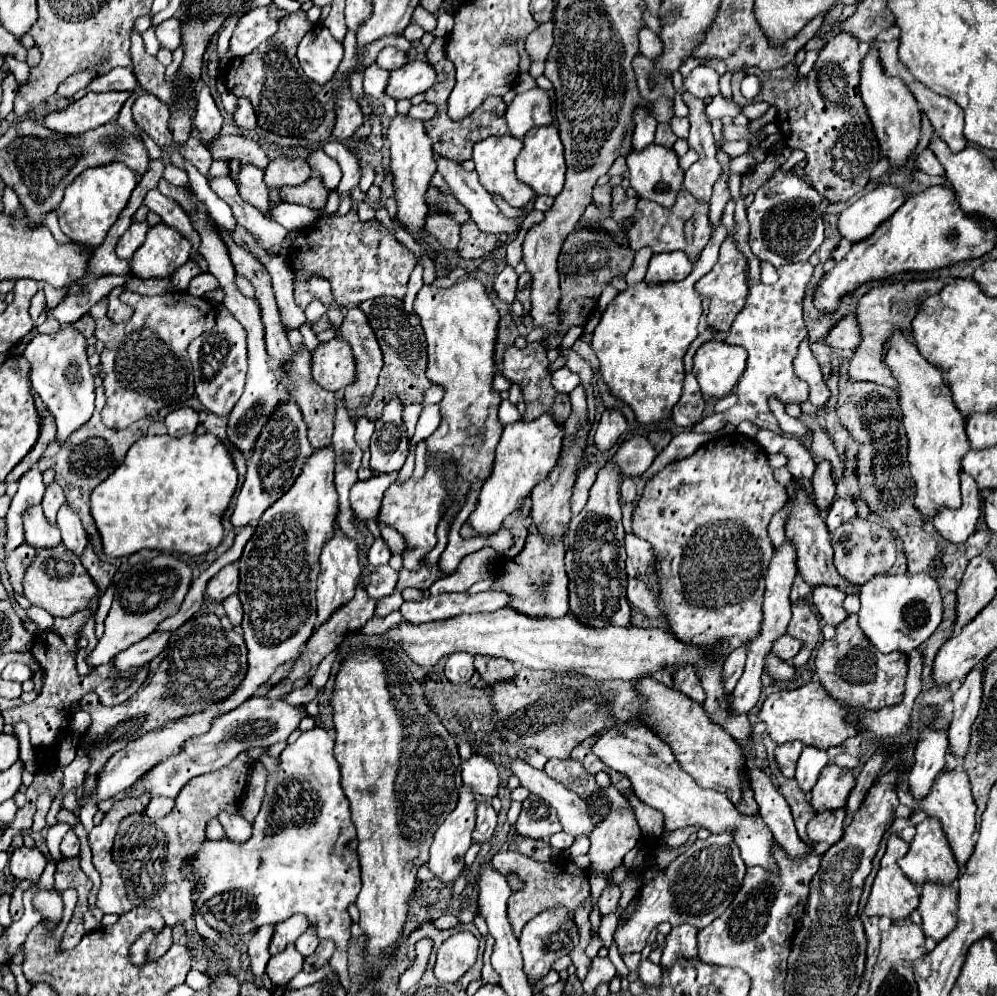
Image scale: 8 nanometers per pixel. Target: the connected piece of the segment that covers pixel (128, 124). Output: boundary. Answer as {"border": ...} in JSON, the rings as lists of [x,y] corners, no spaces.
{"border":[[[138,89],[135,90],[132,95],[127,99],[127,101],[124,103],[122,109],[119,112],[119,116],[117,119],[117,123],[124,128],[125,130],[130,131],[131,133],[133,133],[133,135],[141,140],[141,137],[138,133],[137,130],[137,126],[136,123],[133,120],[133,116],[132,116],[132,112],[131,112],[131,108],[132,105],[134,103],[134,101],[142,94],[144,94],[145,92]]]}

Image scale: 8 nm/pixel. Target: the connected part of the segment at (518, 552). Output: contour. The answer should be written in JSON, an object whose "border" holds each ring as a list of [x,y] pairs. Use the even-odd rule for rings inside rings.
{"border":[[[522,504],[504,522],[504,526],[510,528],[514,534],[514,546],[508,550],[512,564],[504,566],[506,572],[502,572],[496,578],[492,588],[512,594],[510,604],[518,612],[536,614],[536,616],[554,616],[554,618],[564,616],[568,612],[568,576],[564,570],[564,544],[562,540],[558,540],[552,546],[548,546],[536,532],[530,516],[524,522],[520,522],[518,518],[520,510],[522,510]]]}

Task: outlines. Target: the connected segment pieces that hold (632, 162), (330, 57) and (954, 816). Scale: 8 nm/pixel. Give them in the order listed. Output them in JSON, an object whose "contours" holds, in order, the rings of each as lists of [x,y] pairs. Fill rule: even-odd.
{"contours":[[[[650,144],[640,154],[630,152],[626,158],[626,164],[628,164],[628,172],[630,172],[630,186],[638,192],[640,198],[658,202],[660,206],[666,206],[666,208],[670,208],[676,202],[680,190],[684,188],[684,172],[682,172],[682,168],[678,164],[678,156],[672,148]]],[[[316,24],[298,44],[298,62],[306,76],[318,84],[334,78],[344,56],[344,46],[332,38],[324,24]]],[[[942,770],[932,786],[932,790],[928,792],[928,798],[920,798],[920,802],[916,802],[916,798],[912,798],[912,794],[908,794],[906,790],[898,790],[898,798],[900,804],[908,806],[912,812],[926,812],[926,816],[938,818],[942,824],[942,830],[952,846],[952,852],[956,856],[956,860],[960,862],[960,868],[968,862],[968,858],[972,856],[974,850],[974,830],[976,830],[976,804],[970,792],[970,782],[966,772],[962,770]]]]}

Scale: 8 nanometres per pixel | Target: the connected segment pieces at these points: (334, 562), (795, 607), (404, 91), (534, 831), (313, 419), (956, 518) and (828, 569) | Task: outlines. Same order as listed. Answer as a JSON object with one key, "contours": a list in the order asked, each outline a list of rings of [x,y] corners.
{"contours":[[[[334,528],[334,534],[328,542],[322,546],[322,556],[320,556],[322,572],[318,576],[318,590],[316,590],[316,600],[318,600],[318,624],[324,624],[328,616],[340,608],[340,604],[346,604],[348,598],[352,598],[354,588],[360,580],[360,566],[358,566],[358,550],[356,542],[348,538],[340,528]]],[[[806,600],[792,604],[792,620],[790,620],[786,632],[792,638],[796,638],[796,640],[802,642],[802,648],[800,648],[798,656],[792,660],[792,664],[794,666],[804,666],[808,662],[814,646],[820,640],[820,624],[818,624],[818,618],[812,612],[812,608],[806,604]]],[[[408,62],[402,68],[394,70],[390,74],[390,84],[386,88],[386,92],[396,98],[412,98],[414,94],[426,92],[430,86],[436,84],[436,70],[430,62]]],[[[530,794],[522,802],[522,812],[514,826],[518,834],[536,840],[548,840],[562,828],[560,820],[556,818],[556,810],[552,810],[552,806],[548,806],[548,802],[542,798],[536,798],[536,794]]],[[[302,346],[298,352],[292,352],[292,366],[284,370],[284,374],[278,374],[278,384],[286,390],[292,390],[292,400],[300,406],[304,414],[304,422],[308,424],[308,440],[312,448],[324,448],[330,446],[332,430],[334,430],[334,416],[336,416],[336,396],[334,392],[328,392],[320,388],[312,376],[310,376],[310,352],[306,346]]],[[[960,470],[960,480],[962,506],[956,510],[940,508],[930,520],[948,542],[964,542],[976,530],[976,522],[980,518],[980,492],[976,482],[972,482],[970,474],[964,470]]],[[[796,480],[796,490],[794,494],[788,498],[790,504],[790,514],[788,514],[788,522],[784,524],[786,530],[786,538],[792,542],[794,550],[796,550],[796,566],[798,566],[798,574],[812,586],[820,586],[820,584],[830,584],[836,586],[840,590],[844,590],[846,594],[856,594],[858,588],[852,586],[850,582],[846,582],[834,568],[832,564],[832,546],[830,546],[830,534],[826,530],[824,520],[820,518],[818,508],[814,506],[814,502],[810,500],[810,494],[802,488],[802,484]]]]}

